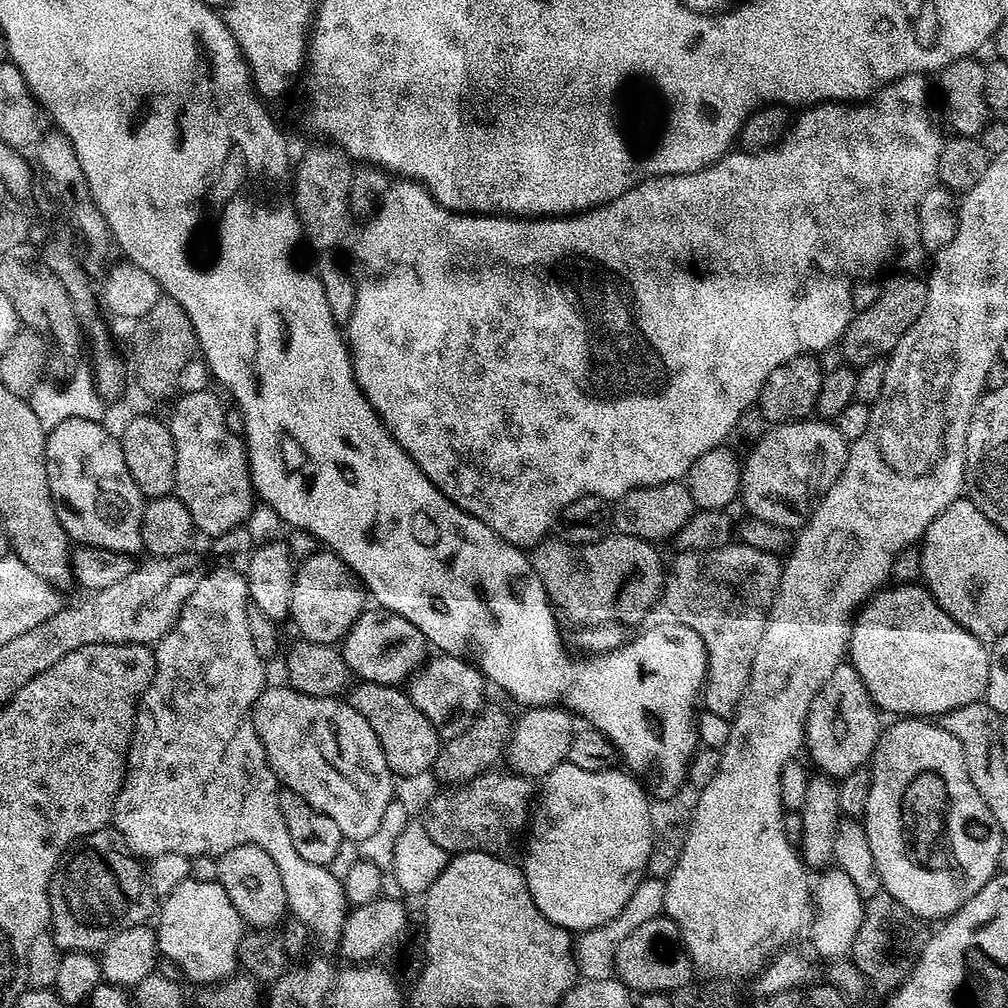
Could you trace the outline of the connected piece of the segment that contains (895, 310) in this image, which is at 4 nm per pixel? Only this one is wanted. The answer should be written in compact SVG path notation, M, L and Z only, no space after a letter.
M900 272L880 285L880 293L872 306L855 313L848 323L848 329L838 341L838 349L852 366L863 366L871 360L887 357L898 346L898 342L914 326L914 322L922 314L926 306L928 285L916 276L907 276Z

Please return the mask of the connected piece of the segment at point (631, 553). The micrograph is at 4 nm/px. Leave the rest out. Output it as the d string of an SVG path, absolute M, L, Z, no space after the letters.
M609 534L603 536L603 538L600 540L590 542L589 544L571 544L570 542L566 542L565 540L559 538L545 538L531 549L530 559L532 561L532 565L534 566L534 570L538 574L538 578L542 582L542 586L546 590L548 599L552 601L553 605L555 605L555 607L559 609L561 613L564 611L570 619L577 620L577 625L587 626L590 624L623 624L625 626L631 626L631 624L638 623L639 620L651 610L652 603L654 603L655 600L657 603L658 597L662 592L662 581L666 575L666 564L665 561L660 561L659 554L652 548L655 547L653 547L653 545L647 540L643 540L642 538L634 538L633 536L621 536L619 534Z

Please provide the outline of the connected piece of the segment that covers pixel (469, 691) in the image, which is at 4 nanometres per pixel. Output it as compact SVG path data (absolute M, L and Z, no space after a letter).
M436 654L411 677L406 691L414 706L418 706L418 710L430 718L441 737L447 738L455 736L465 721L477 715L484 702L484 687L486 681L483 673L475 664L458 656Z

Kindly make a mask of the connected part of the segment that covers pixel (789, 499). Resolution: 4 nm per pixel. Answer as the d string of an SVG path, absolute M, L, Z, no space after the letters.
M824 418L772 424L742 460L739 499L742 504L744 500L747 515L789 530L803 528L812 517L812 510L842 474L849 447L835 423Z

